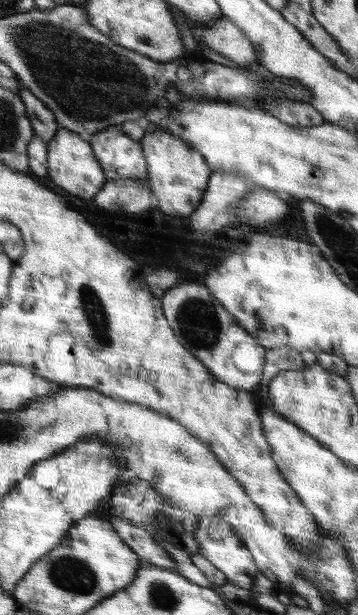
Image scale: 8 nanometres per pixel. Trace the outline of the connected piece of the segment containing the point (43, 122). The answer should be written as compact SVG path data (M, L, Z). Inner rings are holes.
M21 83L19 96L25 105L27 115L33 125L33 130L41 137L42 140L48 142L55 136L58 129L58 121L54 117L54 113L50 111L42 101L40 101L24 84Z

